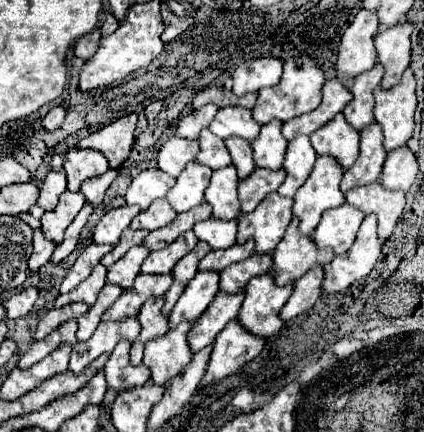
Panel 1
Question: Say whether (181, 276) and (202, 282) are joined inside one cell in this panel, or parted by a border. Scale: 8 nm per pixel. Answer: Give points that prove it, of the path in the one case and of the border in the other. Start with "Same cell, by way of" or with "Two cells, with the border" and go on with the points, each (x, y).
Two cells, with the border (168, 316), (171, 314), (175, 303), (179, 300), (185, 287), (198, 271)

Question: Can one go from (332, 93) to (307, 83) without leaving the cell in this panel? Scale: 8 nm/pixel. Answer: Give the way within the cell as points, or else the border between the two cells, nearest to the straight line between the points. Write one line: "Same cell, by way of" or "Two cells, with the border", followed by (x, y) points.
Two cells, with the border (282, 124), (291, 119), (301, 118), (303, 115), (317, 109), (322, 101), (322, 88), (326, 81)

